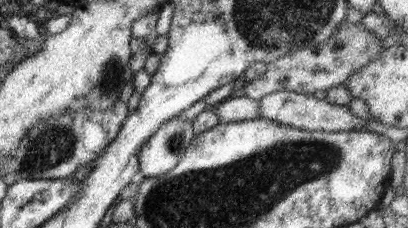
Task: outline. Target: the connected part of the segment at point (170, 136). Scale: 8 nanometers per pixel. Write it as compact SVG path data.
M178 117L162 124L139 153L140 172L145 179L171 172L196 136L193 120Z

